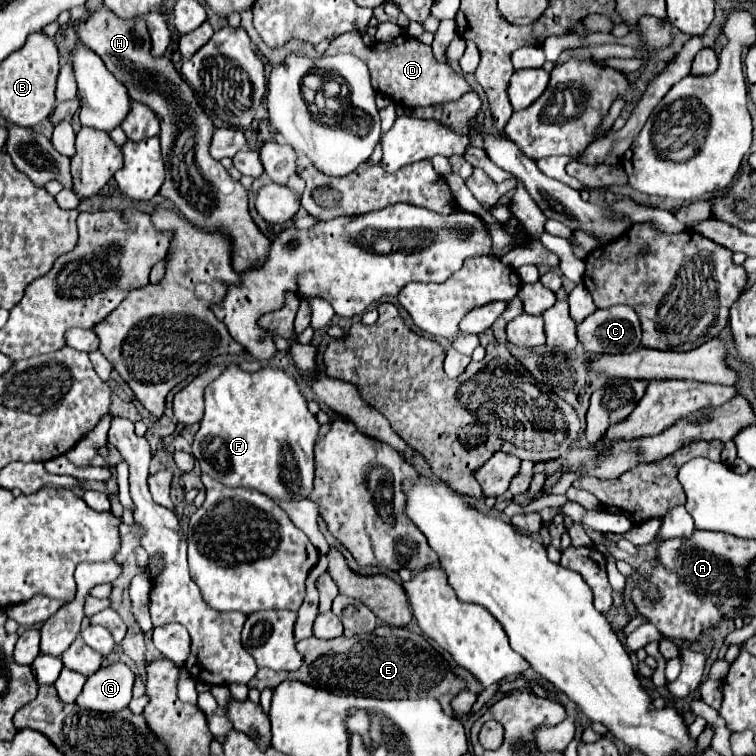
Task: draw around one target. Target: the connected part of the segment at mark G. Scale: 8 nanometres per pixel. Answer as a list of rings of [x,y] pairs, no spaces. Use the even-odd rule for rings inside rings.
[[[123,662],[99,668],[87,678],[77,704],[93,712],[119,712],[131,702],[133,680],[133,670]]]

